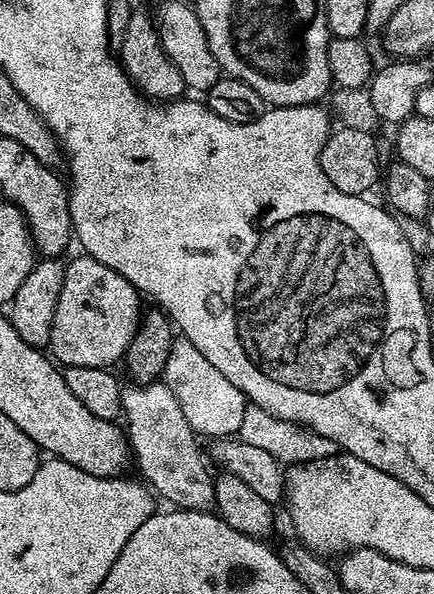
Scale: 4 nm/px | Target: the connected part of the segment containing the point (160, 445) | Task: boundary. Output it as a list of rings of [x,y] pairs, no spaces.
[[[162,381],[127,386],[122,393],[122,415],[126,419],[124,430],[133,460],[138,461],[142,470],[141,478],[175,508],[184,511],[211,510],[214,507],[211,464],[203,448],[202,451],[198,448],[199,436],[192,425],[188,425],[188,417],[184,417],[184,409],[180,409],[180,401],[176,401],[172,389],[168,389]]]

